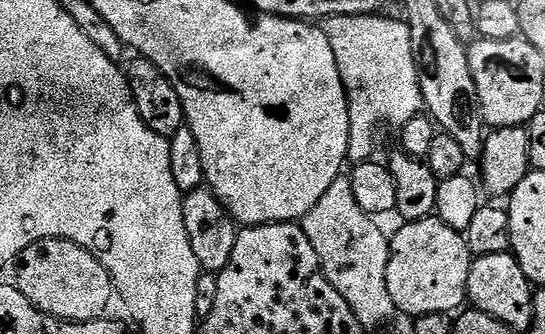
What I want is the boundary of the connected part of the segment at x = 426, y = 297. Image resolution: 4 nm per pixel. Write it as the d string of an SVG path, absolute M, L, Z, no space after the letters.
M436 217L420 219L414 223L402 222L400 226L397 232L392 232L387 261L387 293L391 293L391 301L397 306L398 312L402 316L405 314L416 317L431 313L444 315L464 308L467 303L469 267L474 261L474 256L470 255L469 246L465 243L464 234L451 229L451 225Z

